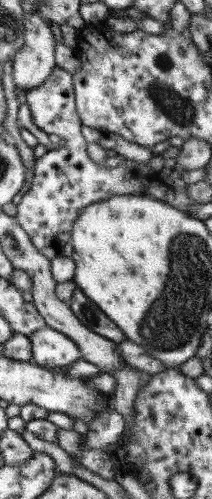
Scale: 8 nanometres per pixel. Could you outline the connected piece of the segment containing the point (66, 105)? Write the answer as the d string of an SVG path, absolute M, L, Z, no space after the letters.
M57 66L45 83L27 91L26 103L31 109L33 123L40 130L66 141L66 145L47 151L36 160L34 177L16 202L19 223L51 261L55 256L59 257L65 245L72 241L72 231L82 211L96 201L105 201L114 195L146 194L187 213L188 207L196 203L190 198L192 185L181 180L185 168L179 167L177 156L165 159L162 153L153 154L146 165L128 159L115 168L95 165L95 161L89 157L88 141L82 132L84 123L76 104L74 75L65 69Z

